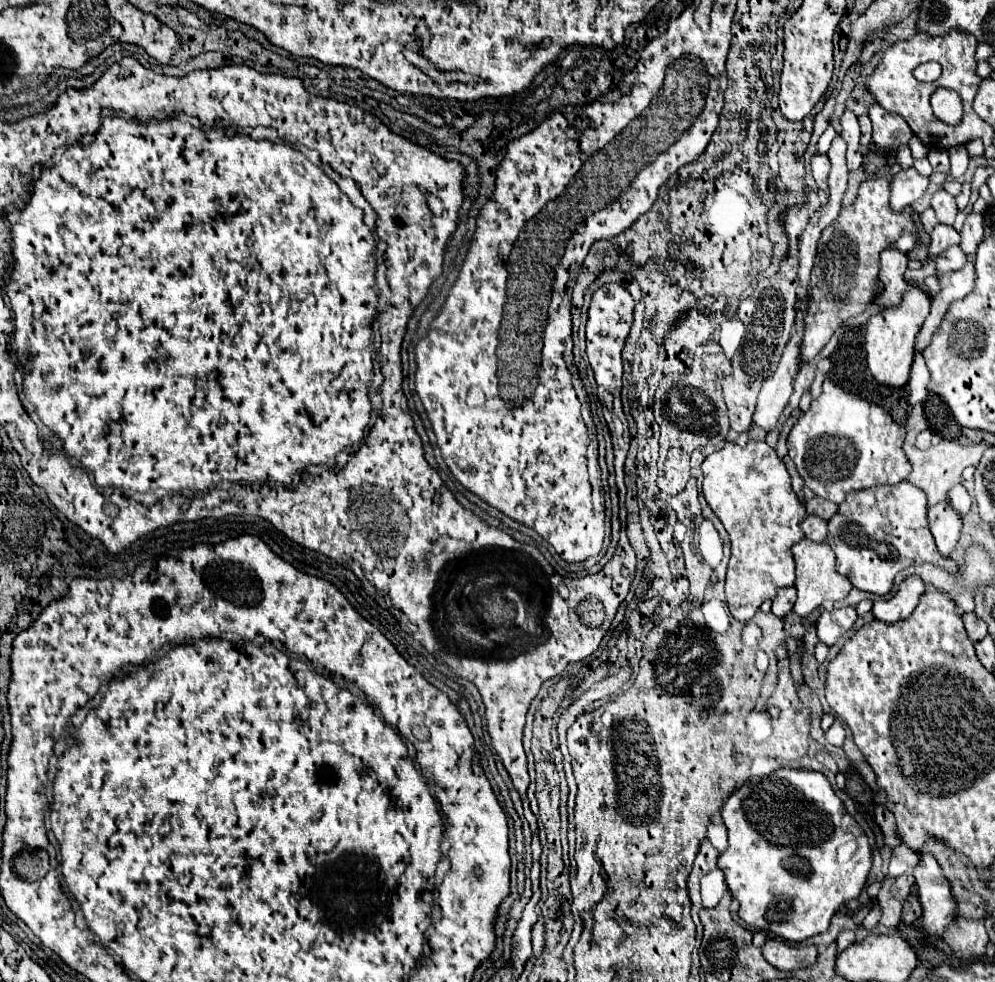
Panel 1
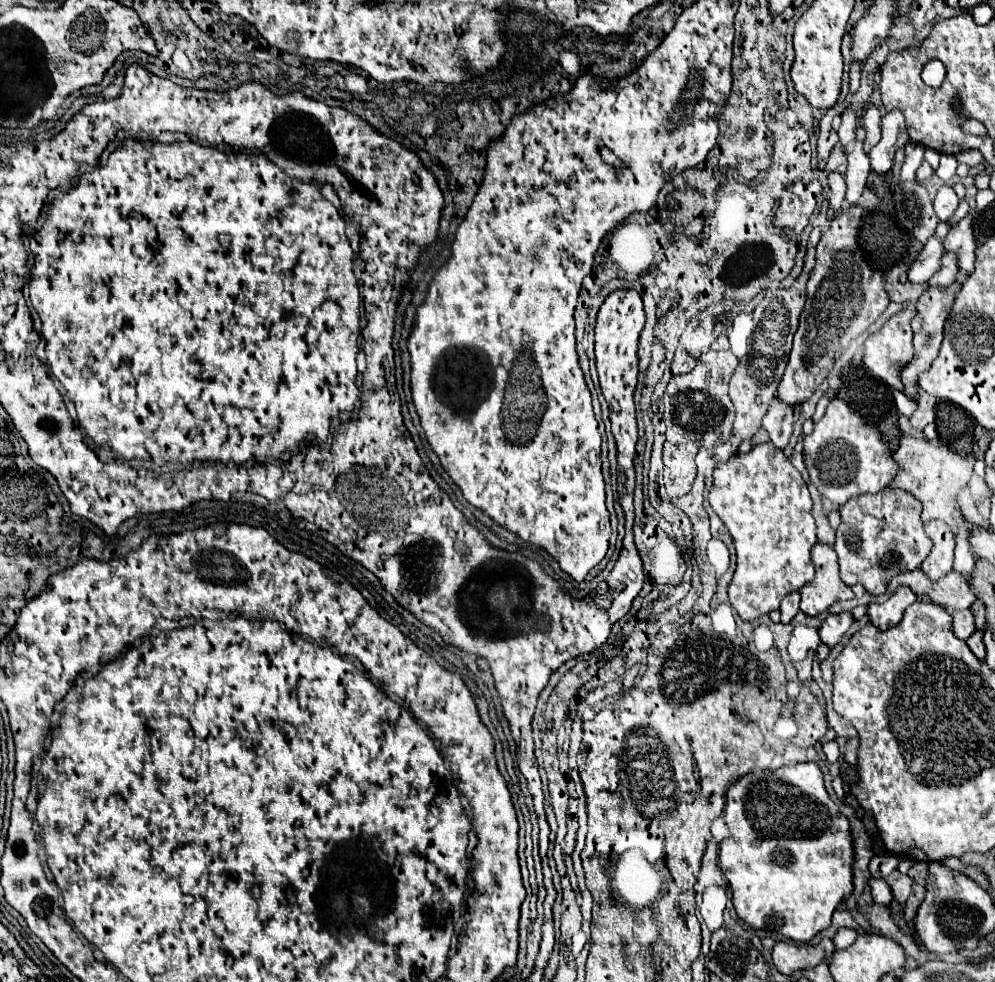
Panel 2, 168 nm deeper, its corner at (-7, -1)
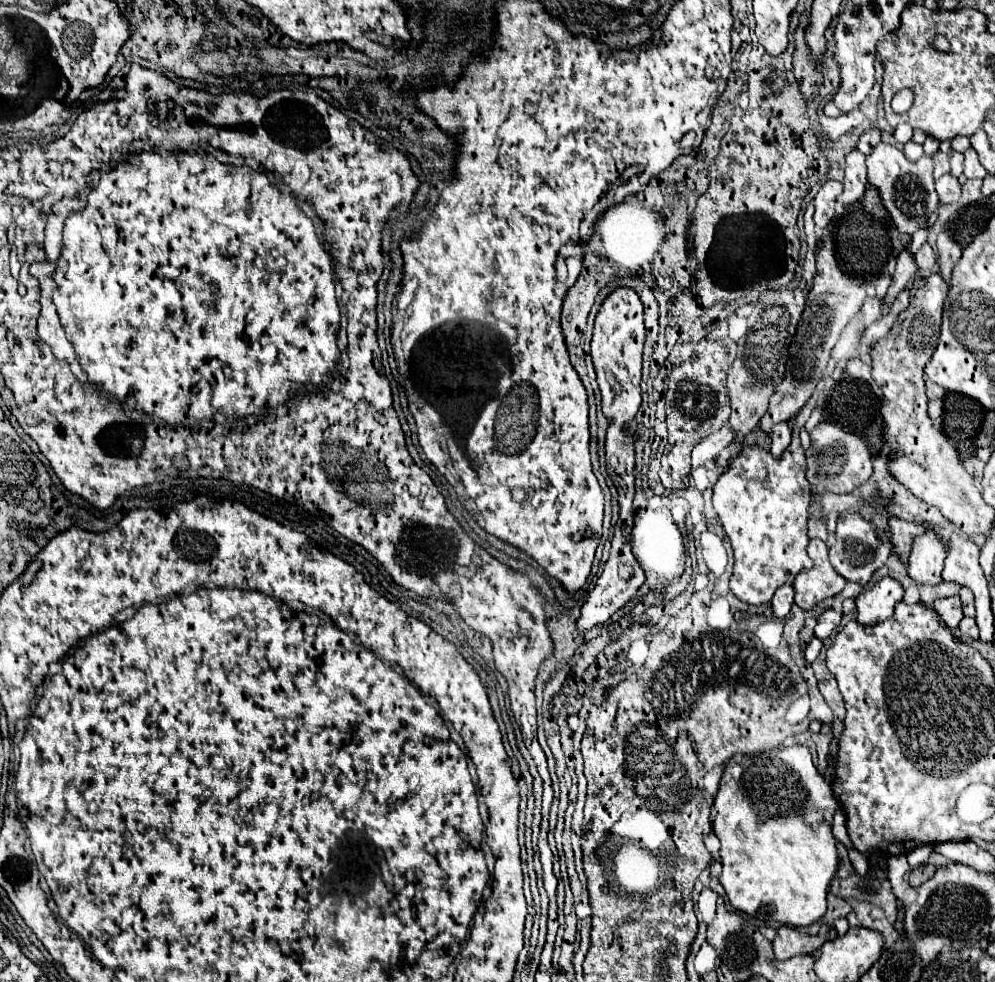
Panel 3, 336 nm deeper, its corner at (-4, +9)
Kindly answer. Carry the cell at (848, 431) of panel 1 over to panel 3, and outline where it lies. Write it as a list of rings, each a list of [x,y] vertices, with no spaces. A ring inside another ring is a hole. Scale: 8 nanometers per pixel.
[[[821,422],[811,432],[811,448],[807,450],[807,480],[813,486],[825,486],[837,494],[853,492],[857,486],[869,480],[873,472],[873,456],[869,446],[855,434],[845,432],[837,424]]]

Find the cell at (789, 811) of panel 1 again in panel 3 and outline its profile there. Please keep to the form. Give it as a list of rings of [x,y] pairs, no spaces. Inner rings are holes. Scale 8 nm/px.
[[[793,744],[783,750],[729,760],[715,796],[717,816],[713,832],[721,840],[721,886],[735,910],[741,910],[763,922],[781,922],[785,926],[809,926],[825,914],[825,894],[837,872],[837,848],[831,832],[833,814],[837,810],[831,784],[813,766],[807,746]]]

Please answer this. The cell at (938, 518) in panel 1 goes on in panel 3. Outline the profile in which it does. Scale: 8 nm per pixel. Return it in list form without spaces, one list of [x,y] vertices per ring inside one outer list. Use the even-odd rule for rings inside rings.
[[[929,530],[927,534],[915,540],[911,558],[907,564],[907,572],[915,582],[935,586],[941,582],[941,570],[943,570],[945,556],[947,556],[947,550],[943,542],[933,530]]]

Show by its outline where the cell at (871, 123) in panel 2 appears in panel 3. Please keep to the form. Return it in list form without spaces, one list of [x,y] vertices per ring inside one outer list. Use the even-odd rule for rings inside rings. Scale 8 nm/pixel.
[[[869,128],[869,130],[865,130],[865,132],[861,134],[859,144],[857,144],[857,150],[863,152],[865,156],[869,156],[869,152],[873,150],[873,146],[877,146],[879,142],[881,142],[881,130]]]

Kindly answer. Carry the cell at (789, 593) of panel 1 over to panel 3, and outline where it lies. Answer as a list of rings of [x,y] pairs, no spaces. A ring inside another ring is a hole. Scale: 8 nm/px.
[[[785,584],[785,586],[781,586],[777,592],[775,592],[775,596],[773,596],[773,600],[771,600],[771,608],[773,608],[773,614],[775,614],[775,618],[779,618],[779,620],[783,620],[787,614],[789,614],[789,610],[791,610],[791,606],[793,606],[793,586],[791,584]]]

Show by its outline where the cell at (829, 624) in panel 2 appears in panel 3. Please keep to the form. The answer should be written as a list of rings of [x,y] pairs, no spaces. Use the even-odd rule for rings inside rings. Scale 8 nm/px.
[[[833,608],[825,610],[825,612],[817,618],[815,636],[817,636],[819,640],[829,638],[829,636],[835,632],[835,628],[839,626],[839,622],[841,622],[841,612],[837,612],[837,610],[833,610]]]

